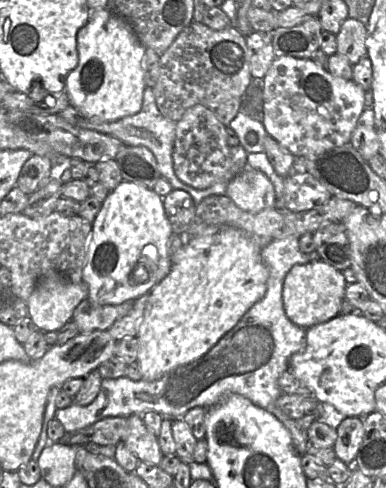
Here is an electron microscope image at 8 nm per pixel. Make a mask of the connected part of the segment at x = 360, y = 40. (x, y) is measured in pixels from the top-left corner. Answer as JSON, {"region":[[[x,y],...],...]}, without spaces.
{"region":[[[347,18],[341,25],[337,38],[337,54],[352,65],[367,57],[367,29],[361,22]]]}

